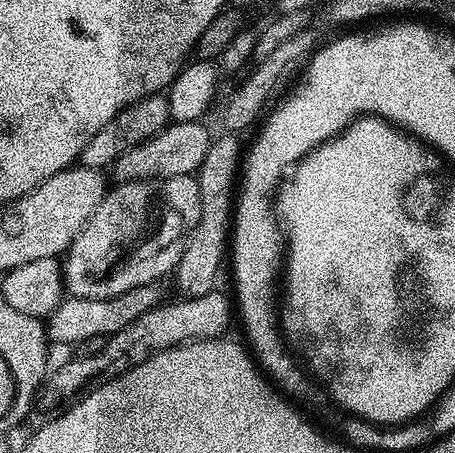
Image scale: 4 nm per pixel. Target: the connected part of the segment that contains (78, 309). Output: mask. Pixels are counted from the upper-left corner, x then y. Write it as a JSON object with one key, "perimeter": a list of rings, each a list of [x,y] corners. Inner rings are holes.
{"perimeter":[[[159,283],[134,286],[134,290],[126,290],[114,298],[78,298],[77,296],[68,296],[61,300],[60,305],[46,317],[48,339],[53,345],[72,344],[72,346],[78,346],[86,338],[98,338],[99,336],[107,338],[113,336],[118,330],[126,330],[126,326],[130,326],[130,322],[134,322],[134,318],[146,314],[146,310],[150,310],[161,303],[160,287]]]}

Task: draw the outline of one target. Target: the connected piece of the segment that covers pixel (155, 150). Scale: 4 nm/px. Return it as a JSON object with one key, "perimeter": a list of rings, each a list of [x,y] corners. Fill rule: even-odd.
{"perimeter":[[[200,122],[169,123],[168,127],[154,134],[154,138],[125,150],[116,159],[115,164],[111,165],[110,176],[112,172],[113,181],[123,182],[126,180],[165,180],[195,174],[202,166],[202,158],[206,158],[206,150],[213,141],[213,137],[208,136],[204,126]]]}

